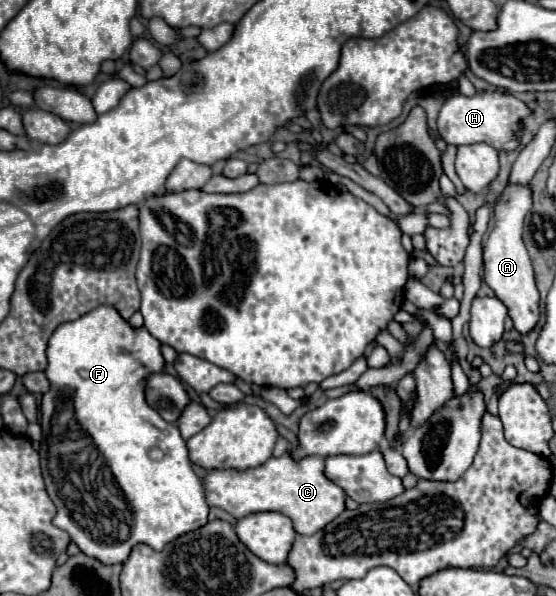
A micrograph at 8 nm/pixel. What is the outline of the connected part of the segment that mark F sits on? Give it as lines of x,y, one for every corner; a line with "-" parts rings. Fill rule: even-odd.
99,306
99,310
93,310
91,314
85,314
83,318
79,318
75,322
65,322
63,326
59,326
59,330
55,330
55,334
49,340
47,358
49,358
49,366
45,370
45,376
51,382
51,390
47,394
43,394
43,402
41,402
43,440
41,440
39,454
41,454
41,468
43,468
47,494
53,500
53,504
57,506
57,516
53,520
55,526
65,530
71,536
71,542
75,542
83,554
99,558
101,562
107,562
107,564
125,562
135,544
147,544
147,546
151,546
153,550
159,552
159,550
165,548
165,544
173,542
175,538
205,526
207,516
209,516
209,506
207,506
205,496
203,496
203,484
191,468
185,440
181,438
177,426
173,426
173,424
165,422
163,418
159,418
159,414
155,414
155,410
151,410
147,406
147,402
143,402
143,390
139,390
139,382
143,382
143,378
147,378
147,374
163,370
165,362
163,362
163,356
161,356
159,340
153,338
145,328
137,328
137,330
131,328
127,322
123,322
123,318
119,318
117,310
111,310
111,306
-
153,446
157,446
165,452
161,460
153,460
149,456
149,450

